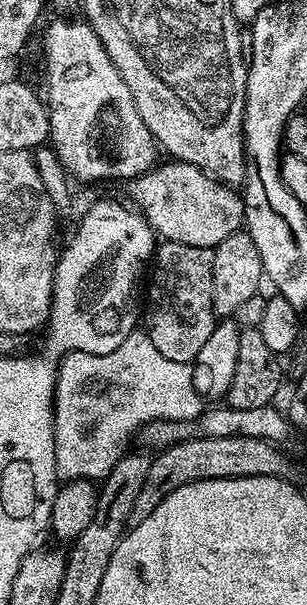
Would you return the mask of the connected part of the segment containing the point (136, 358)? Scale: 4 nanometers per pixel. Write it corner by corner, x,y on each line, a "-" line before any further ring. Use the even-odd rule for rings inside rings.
135,331
128,335
128,339
124,339
124,343
120,343
120,347
116,347
116,351
108,351
107,353
85,353
84,351
76,351
68,353
58,363
58,378
56,379
56,391
54,392
54,446
56,447
56,467
58,468
58,476
63,482
68,481
92,481
101,483
112,471
112,467
116,467
116,463
122,458
123,453
127,452
130,436
137,434
148,423
153,421
192,421
197,422
204,412
204,398
196,391
196,383
192,377
192,368
184,362
176,362
168,359
167,356
160,355
156,351
155,344
152,343
145,331

